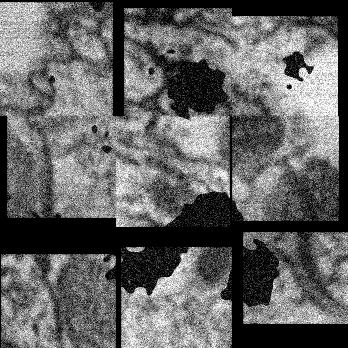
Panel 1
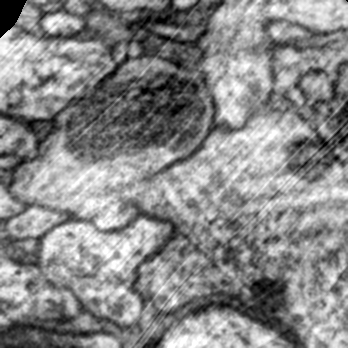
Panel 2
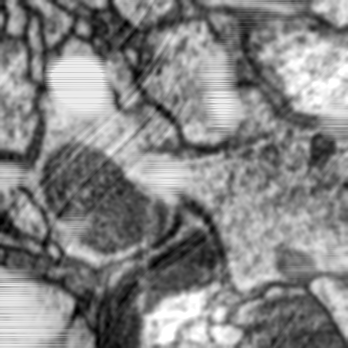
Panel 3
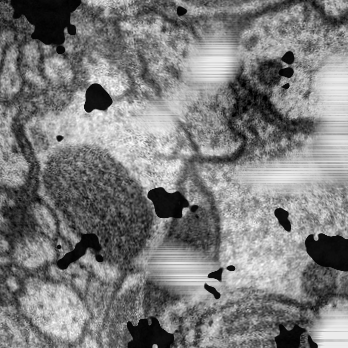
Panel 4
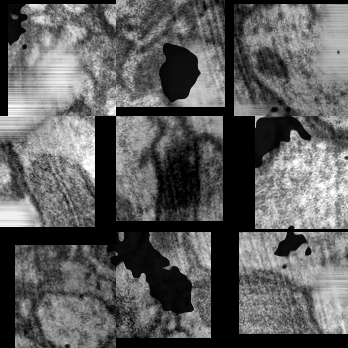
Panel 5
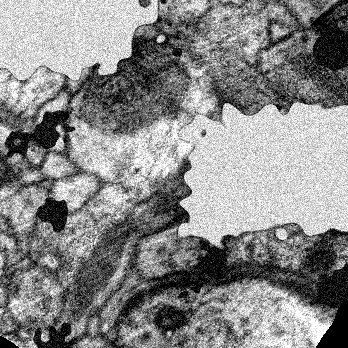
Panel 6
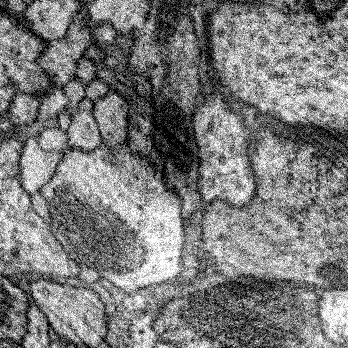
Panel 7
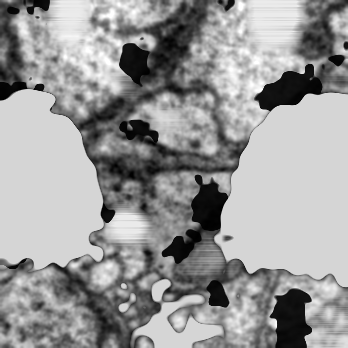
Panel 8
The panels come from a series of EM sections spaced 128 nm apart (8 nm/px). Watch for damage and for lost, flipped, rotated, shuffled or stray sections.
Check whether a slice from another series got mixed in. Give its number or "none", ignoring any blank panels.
none

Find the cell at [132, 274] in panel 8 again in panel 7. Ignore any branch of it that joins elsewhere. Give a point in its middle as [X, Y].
[84, 133]

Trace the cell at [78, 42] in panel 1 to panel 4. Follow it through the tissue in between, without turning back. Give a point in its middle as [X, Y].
[104, 75]

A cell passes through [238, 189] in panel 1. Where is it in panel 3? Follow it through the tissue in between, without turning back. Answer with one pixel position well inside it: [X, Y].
[228, 337]

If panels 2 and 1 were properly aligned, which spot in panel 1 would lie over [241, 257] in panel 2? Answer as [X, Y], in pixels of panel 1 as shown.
[172, 286]

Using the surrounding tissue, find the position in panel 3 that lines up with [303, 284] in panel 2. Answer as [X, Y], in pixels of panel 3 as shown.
[329, 167]

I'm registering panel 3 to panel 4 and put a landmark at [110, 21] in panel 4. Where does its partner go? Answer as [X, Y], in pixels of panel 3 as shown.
[140, 39]

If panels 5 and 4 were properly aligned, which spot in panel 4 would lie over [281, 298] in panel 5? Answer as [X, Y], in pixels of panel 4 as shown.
[281, 316]

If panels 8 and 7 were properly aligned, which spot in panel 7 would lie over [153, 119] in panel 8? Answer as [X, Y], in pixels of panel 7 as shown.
[220, 145]

